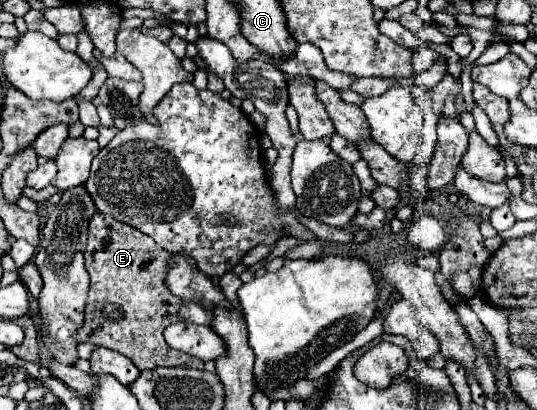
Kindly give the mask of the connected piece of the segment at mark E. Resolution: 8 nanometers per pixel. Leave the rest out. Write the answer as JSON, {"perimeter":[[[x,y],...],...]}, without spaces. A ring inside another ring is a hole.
{"perimeter":[[[96,212],[94,218],[90,220],[90,234],[84,258],[86,272],[90,274],[90,292],[84,312],[84,324],[76,332],[78,342],[90,342],[94,346],[116,350],[128,356],[140,370],[156,366],[188,366],[198,370],[204,368],[204,362],[200,358],[170,348],[162,336],[164,328],[178,320],[178,304],[182,302],[162,284],[162,268],[166,268],[166,250],[162,250],[150,236],[144,236],[136,228],[118,222],[108,214]]]}

